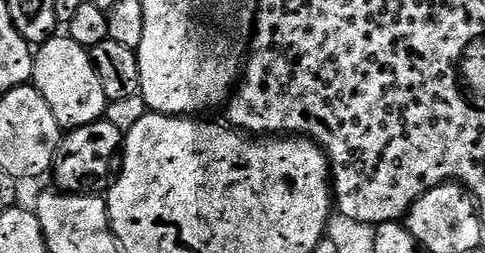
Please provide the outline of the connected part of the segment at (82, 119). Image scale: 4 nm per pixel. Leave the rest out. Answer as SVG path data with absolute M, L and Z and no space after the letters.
M51 36L37 47L32 85L44 100L48 100L48 108L52 108L52 116L56 116L63 131L103 121L108 103L104 88L100 88L100 76L96 76L89 49L76 44L76 40L68 36L58 37Z

